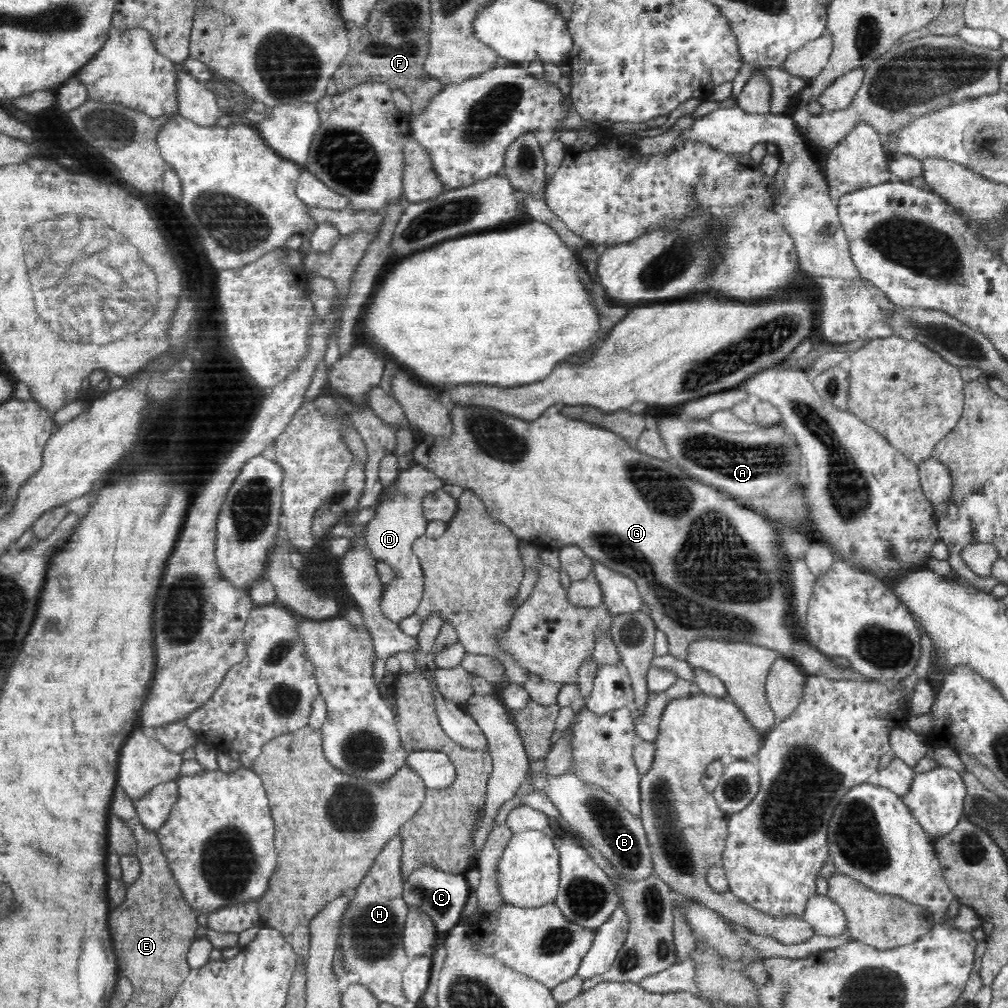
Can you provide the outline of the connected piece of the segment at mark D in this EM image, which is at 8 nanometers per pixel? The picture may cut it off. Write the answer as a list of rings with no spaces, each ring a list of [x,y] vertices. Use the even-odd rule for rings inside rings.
[[[377,504],[376,516],[366,524],[365,547],[370,551],[370,555],[376,561],[387,563],[394,572],[397,572],[396,580],[385,585],[382,594],[380,610],[386,618],[389,618],[393,623],[399,623],[400,620],[414,614],[416,607],[420,604],[424,592],[424,572],[421,568],[419,559],[415,556],[412,550],[412,543],[415,543],[420,536],[424,536],[428,526],[428,520],[423,514],[423,504]]]

